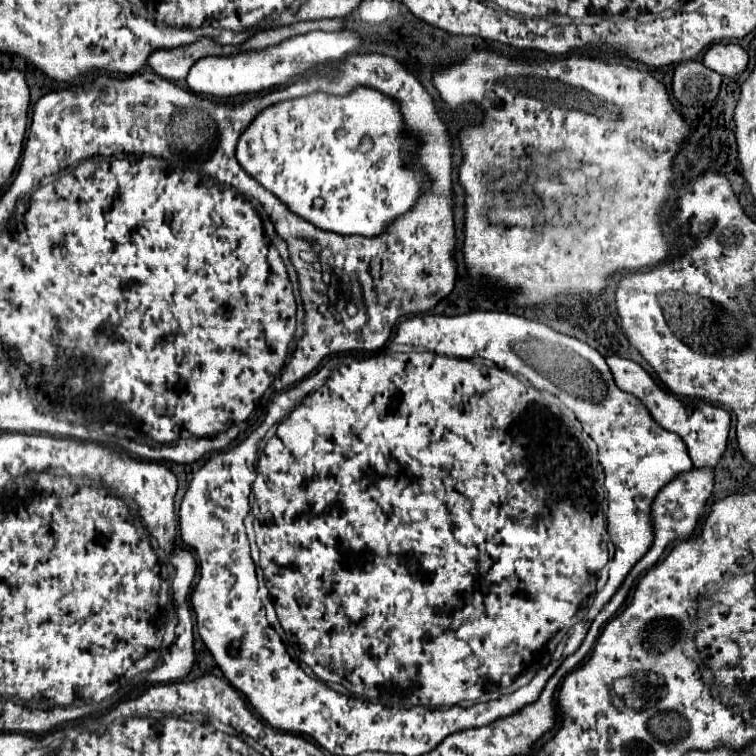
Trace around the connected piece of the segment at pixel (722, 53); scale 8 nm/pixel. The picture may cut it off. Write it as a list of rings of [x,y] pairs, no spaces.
[[[713,44],[703,56],[703,64],[721,76],[737,76],[747,70],[749,56],[739,44]]]

